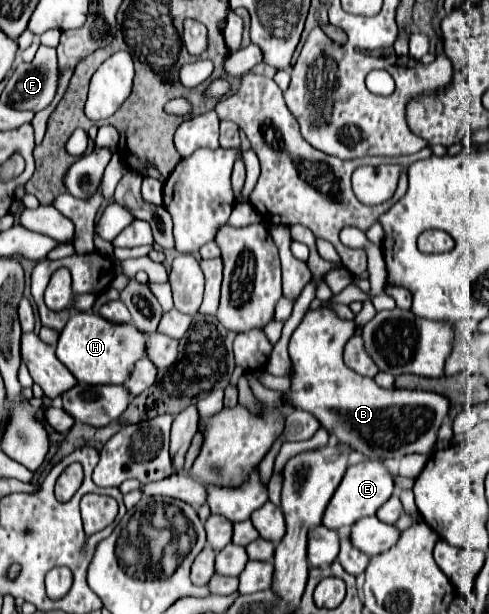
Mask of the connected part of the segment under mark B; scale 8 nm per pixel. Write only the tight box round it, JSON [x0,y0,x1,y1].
[284,309,448,459]

